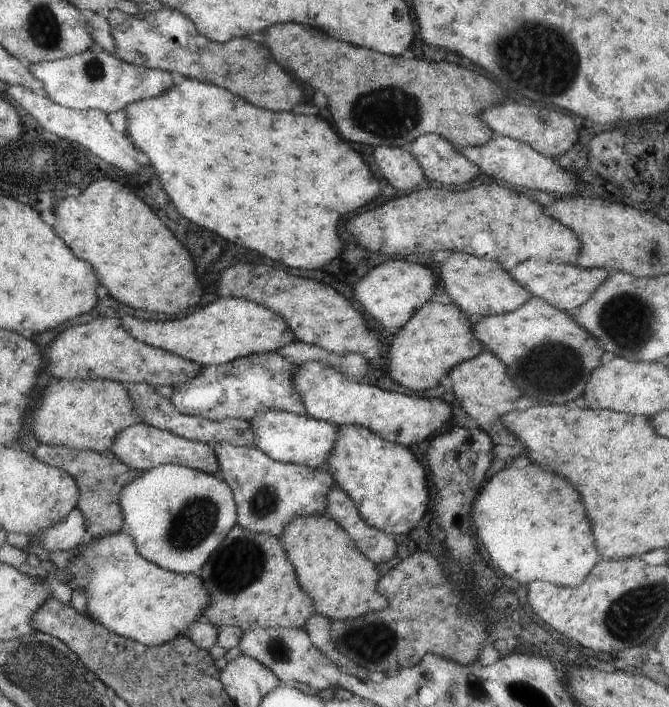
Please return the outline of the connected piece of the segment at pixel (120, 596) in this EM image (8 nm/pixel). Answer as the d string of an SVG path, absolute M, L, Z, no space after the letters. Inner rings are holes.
M124 528L96 539L88 537L87 543L85 541L82 544L68 565L60 571L66 572L67 585L72 591L81 590L86 595L88 616L107 630L142 645L154 647L171 642L178 635L183 635L182 630L189 624L202 620L201 615L208 605L209 597L197 574L174 573L145 560L137 552L136 544Z

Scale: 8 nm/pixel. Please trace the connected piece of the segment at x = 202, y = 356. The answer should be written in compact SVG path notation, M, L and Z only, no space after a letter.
M238 297L220 298L204 308L196 308L189 316L166 322L122 316L122 328L136 340L196 362L200 367L228 364L250 354L277 353L296 341L282 316L254 301Z

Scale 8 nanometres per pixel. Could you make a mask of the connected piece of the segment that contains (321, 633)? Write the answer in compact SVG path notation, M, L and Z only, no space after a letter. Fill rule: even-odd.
M313 613L302 626L302 629L308 634L311 645L316 649L322 651L328 659L331 659L338 667L346 666L349 662L342 654L342 652L336 649L331 642L329 636L329 622L330 619L326 619L317 613Z

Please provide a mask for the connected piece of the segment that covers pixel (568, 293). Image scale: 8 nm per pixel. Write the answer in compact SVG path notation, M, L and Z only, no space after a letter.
M538 259L527 260L508 270L508 274L522 286L526 288L532 297L542 298L544 302L556 306L556 308L572 314L577 309L586 304L594 292L596 286L606 278L604 270L584 270L578 268L576 264L569 265L566 263L556 264L554 262L540 261Z

